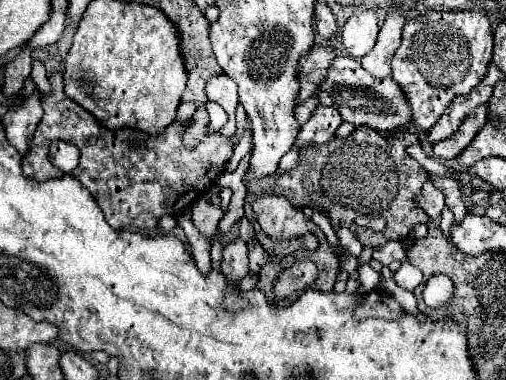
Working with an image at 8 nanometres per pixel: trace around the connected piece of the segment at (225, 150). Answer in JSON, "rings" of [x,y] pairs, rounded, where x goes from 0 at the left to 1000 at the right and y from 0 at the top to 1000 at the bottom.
{"rings":[[[105,192],[97,203],[97,218],[101,245],[93,250],[81,245],[57,203],[49,208],[42,245],[34,250],[34,271],[45,271],[53,266],[53,255],[73,250],[89,287],[85,313],[73,329],[73,350],[57,376],[57,397],[42,418],[45,455],[73,476],[121,466],[121,445],[93,418],[93,387],[121,366],[144,376],[148,387],[156,387],[160,413],[156,434],[140,450],[140,466],[152,466],[180,503],[223,603],[302,603],[318,566],[354,566],[389,518],[397,518],[413,487],[429,476],[460,403],[460,382],[453,376],[453,366],[437,361],[433,350],[417,350],[413,339],[389,392],[366,392],[358,376],[358,350],[374,329],[374,318],[346,318],[310,361],[294,361],[291,350],[279,350],[271,339],[215,345],[196,329],[180,297],[128,255],[121,192]]]}

